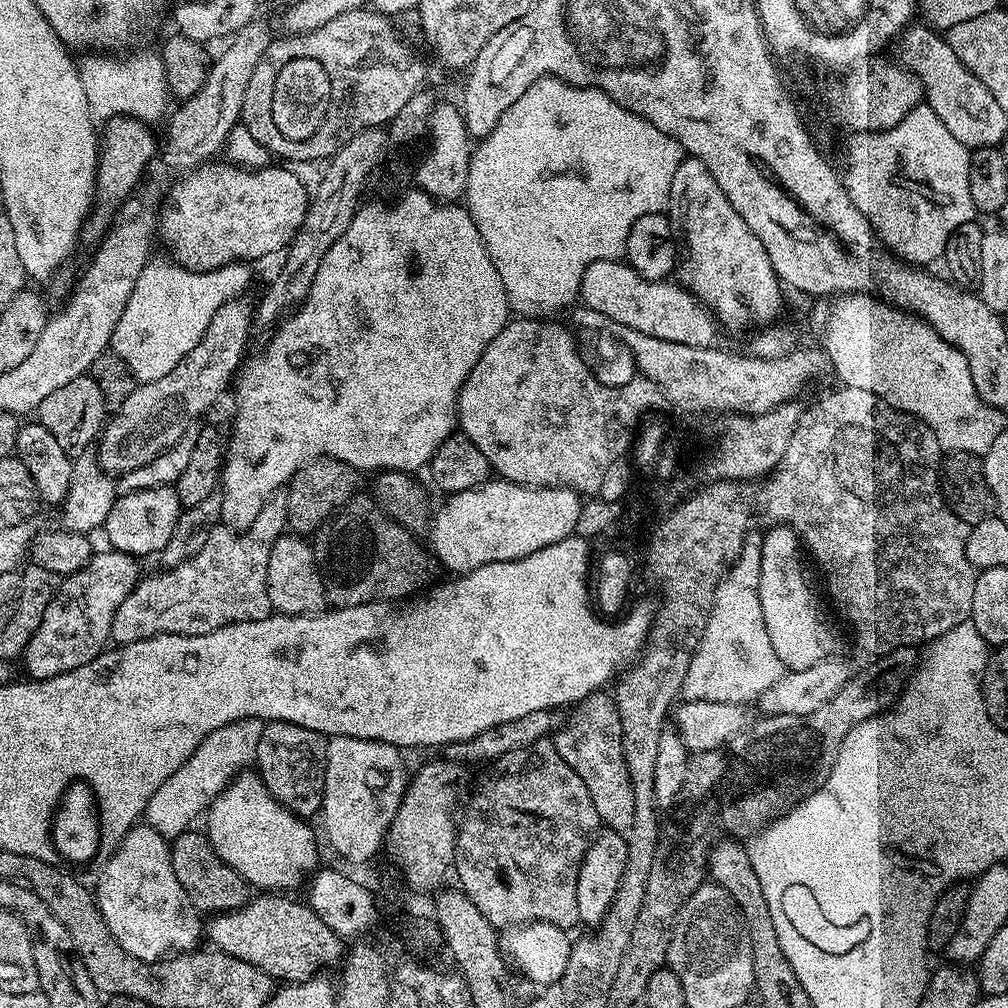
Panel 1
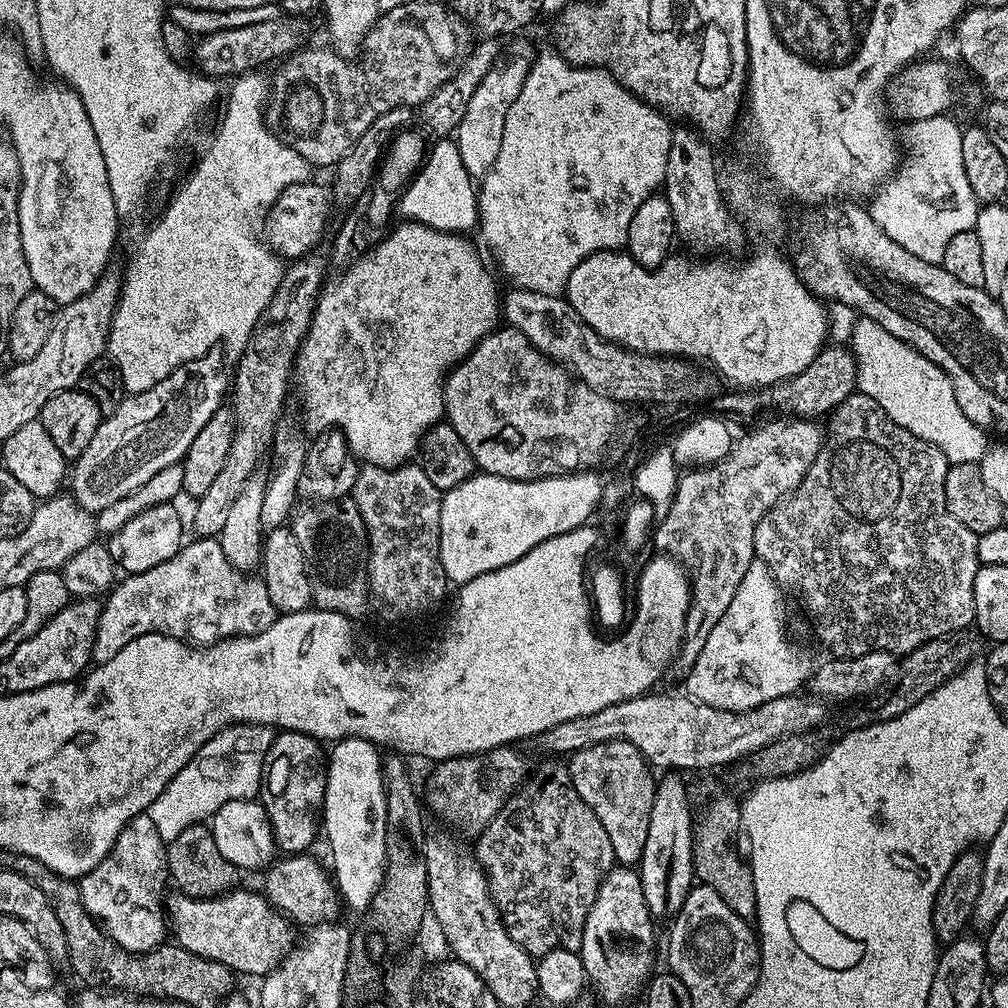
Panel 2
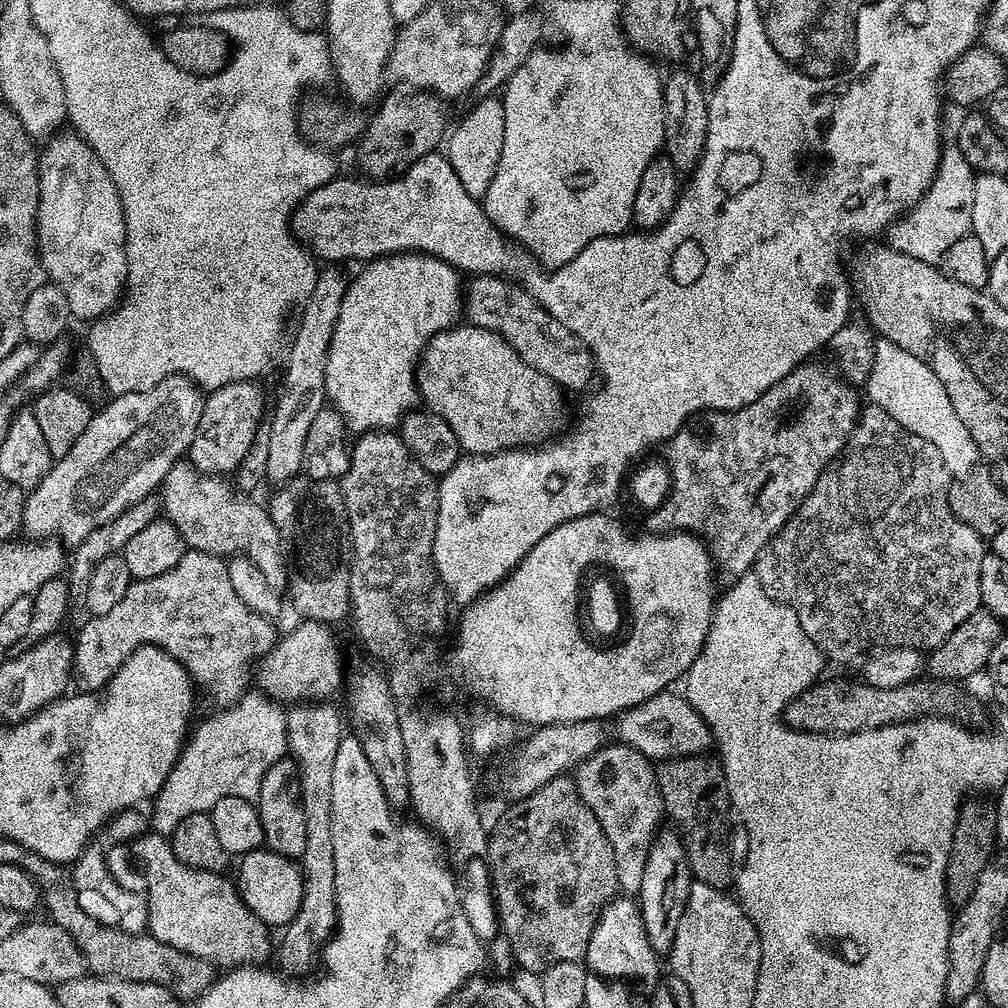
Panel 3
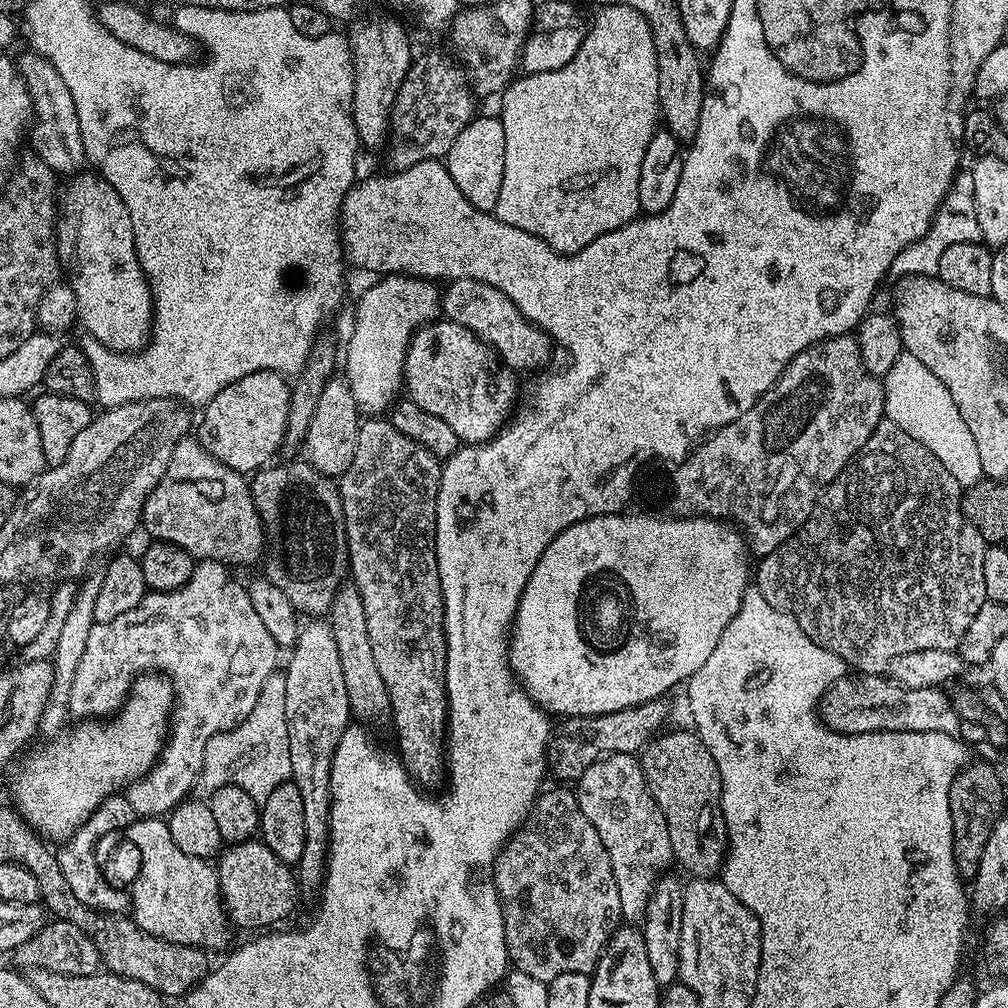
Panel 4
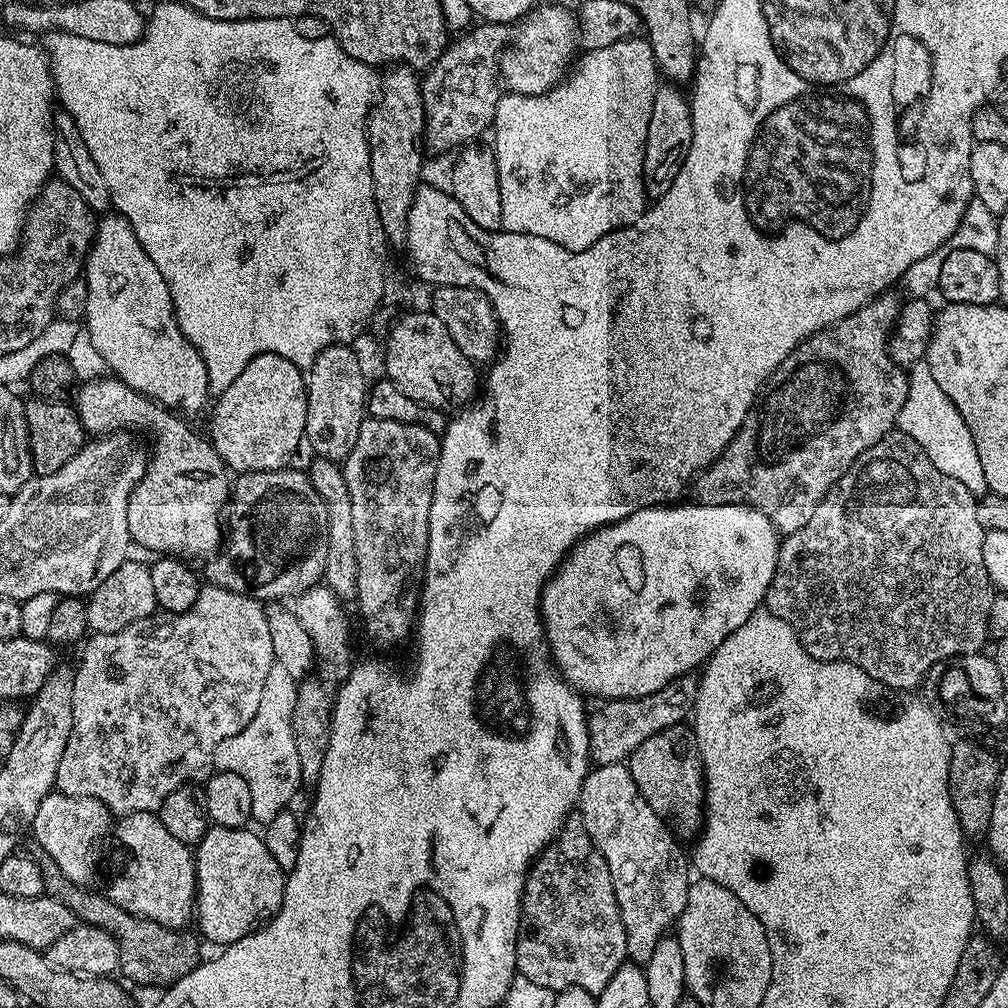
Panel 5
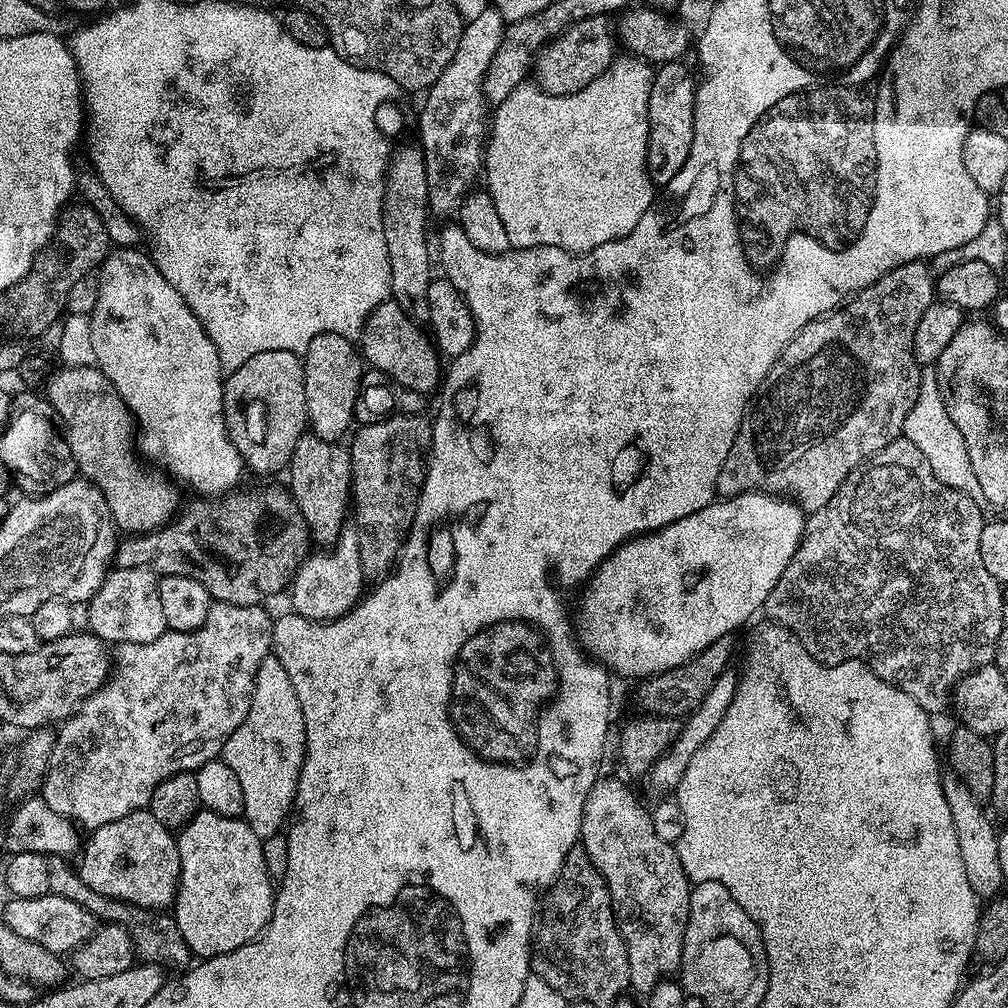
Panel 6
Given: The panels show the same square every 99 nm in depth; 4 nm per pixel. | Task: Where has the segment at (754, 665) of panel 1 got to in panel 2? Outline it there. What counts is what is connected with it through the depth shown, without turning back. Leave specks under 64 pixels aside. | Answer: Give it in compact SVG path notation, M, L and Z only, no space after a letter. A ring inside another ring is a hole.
M754 559L726 614L718 618L718 626L710 630L702 654L686 673L687 695L706 702L718 710L745 712L762 706L774 698L790 696L801 691L806 672L800 669L800 648L788 641L784 633L784 604L780 601L782 589L772 577L772 571L761 560Z

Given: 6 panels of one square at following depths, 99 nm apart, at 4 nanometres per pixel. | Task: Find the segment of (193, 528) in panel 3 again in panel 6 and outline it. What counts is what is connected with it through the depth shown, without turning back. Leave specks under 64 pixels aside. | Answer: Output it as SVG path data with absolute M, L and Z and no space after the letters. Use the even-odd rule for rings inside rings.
M83 364L57 369L47 377L46 399L54 406L62 425L64 440L70 446L70 454L74 454L77 473L103 490L112 523L124 534L153 532L167 524L178 512L177 485L168 478L143 480L136 473L131 454L123 452L123 448L131 444L133 447L134 420L112 383L95 366Z

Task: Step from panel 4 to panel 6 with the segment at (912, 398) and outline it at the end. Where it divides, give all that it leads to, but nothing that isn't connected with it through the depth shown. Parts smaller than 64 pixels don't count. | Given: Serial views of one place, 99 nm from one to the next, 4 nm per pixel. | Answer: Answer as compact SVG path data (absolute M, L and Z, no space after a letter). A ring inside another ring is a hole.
M925 367L920 373L920 393L914 406L910 406L910 414L906 414L902 436L903 439L914 442L918 450L922 450L938 482L966 494L975 504L985 503L982 486L974 474L974 466L970 466L970 454L966 451L966 442L962 439L958 426L954 426L954 418L950 418L948 407L940 393L935 367Z

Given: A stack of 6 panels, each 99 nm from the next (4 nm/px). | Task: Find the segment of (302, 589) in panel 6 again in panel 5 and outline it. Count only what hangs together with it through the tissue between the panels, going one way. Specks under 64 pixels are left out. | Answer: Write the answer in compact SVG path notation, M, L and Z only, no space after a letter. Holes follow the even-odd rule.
M313 586L309 592L302 593L294 600L294 611L298 622L302 622L302 630L306 630L306 634L310 634L310 642L314 646L319 663L322 662L328 667L328 676L322 677L321 680L305 679L296 690L292 729L294 730L294 744L298 746L300 779L308 786L315 786L322 774L322 762L326 758L326 746L330 742L332 733L332 702L336 698L338 685L347 678L350 671L348 655L351 654L352 648L348 645L348 616L344 613L344 608L345 605L342 601L327 586Z

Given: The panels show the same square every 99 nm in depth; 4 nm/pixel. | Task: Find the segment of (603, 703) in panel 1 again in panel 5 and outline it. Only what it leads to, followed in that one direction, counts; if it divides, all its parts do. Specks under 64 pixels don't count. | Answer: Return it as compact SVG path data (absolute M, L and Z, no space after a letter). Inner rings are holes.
M627 763L602 764L593 767L584 779L578 801L578 815L586 834L594 842L594 846L606 858L606 866L610 870L610 878L614 882L614 890L618 898L618 906L622 914L622 926L626 930L626 946L628 960L643 965L654 954L654 946L666 935L668 928L679 921L682 910L686 906L690 875L690 860L680 849L681 841L674 835L673 829L642 798L634 778L630 774Z

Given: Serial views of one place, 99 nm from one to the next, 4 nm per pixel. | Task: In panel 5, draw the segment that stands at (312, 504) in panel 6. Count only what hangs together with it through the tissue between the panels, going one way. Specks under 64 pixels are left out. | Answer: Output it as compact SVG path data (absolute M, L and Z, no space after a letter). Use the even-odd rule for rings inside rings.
M316 458L313 461L312 465L307 465L306 471L314 490L318 490L328 515L328 557L323 583L340 601L355 601L357 599L358 558L354 550L354 517L350 511L350 490L346 490L344 469L334 460Z

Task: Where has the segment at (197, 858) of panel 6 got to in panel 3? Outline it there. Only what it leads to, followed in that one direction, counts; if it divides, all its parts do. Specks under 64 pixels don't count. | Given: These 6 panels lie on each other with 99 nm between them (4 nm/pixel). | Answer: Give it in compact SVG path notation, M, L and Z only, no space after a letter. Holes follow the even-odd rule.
M261 846L255 852L246 852L239 857L240 880L238 887L244 904L263 924L269 926L287 926L298 914L302 906L304 874L301 865L295 859L277 852L269 852Z

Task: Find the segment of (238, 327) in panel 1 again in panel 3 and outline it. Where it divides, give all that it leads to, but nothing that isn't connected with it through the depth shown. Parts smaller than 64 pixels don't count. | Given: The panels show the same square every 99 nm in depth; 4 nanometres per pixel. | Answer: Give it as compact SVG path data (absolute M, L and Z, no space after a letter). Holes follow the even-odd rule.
M167 376L145 392L112 396L103 405L105 408L93 415L78 442L70 446L70 454L59 457L42 482L27 493L23 531L28 531L32 538L58 538L65 546L75 546L82 542L82 538L98 530L98 526L106 526L106 522L118 518L118 514L134 506L134 502L153 495L164 483L169 470L187 453L194 430L198 430L203 405L201 389L189 376Z

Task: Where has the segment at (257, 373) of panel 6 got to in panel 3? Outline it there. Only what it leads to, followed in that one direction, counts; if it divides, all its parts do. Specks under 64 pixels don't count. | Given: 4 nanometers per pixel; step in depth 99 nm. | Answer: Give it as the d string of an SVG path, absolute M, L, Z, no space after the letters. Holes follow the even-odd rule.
M243 380L242 382L230 382L226 386L222 386L221 388L211 389L204 396L204 405L202 406L202 418L198 418L198 430L194 430L194 438L190 442L190 446L188 447L186 453L187 463L191 464L193 468L196 469L197 473L203 474L205 476L219 476L221 478L227 477L229 474L235 473L236 469L240 467L240 463L246 458L246 454L250 450L250 446L254 442L254 438L256 437L256 432L261 428L263 418L265 419L266 410L264 414L264 392L259 388L259 383L256 380Z

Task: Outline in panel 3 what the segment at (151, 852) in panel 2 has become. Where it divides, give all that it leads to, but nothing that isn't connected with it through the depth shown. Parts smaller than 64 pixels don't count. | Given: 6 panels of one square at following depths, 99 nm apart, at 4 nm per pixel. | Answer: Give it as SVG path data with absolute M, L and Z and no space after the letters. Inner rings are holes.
M127 808L124 812L117 812L112 819L100 829L98 841L89 843L88 847L80 853L79 860L75 861L71 869L72 885L78 894L78 906L86 910L95 920L104 924L113 924L124 932L143 933L148 926L148 902L143 895L136 892L127 892L120 888L120 884L108 873L108 864L104 861L104 848L112 848L115 844L124 844L135 841L137 836L146 832L146 816L136 808Z

